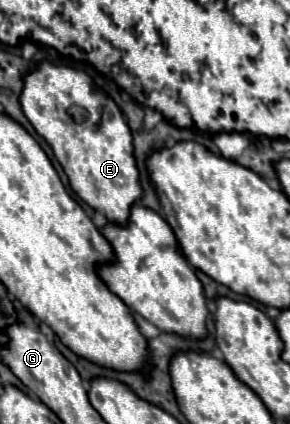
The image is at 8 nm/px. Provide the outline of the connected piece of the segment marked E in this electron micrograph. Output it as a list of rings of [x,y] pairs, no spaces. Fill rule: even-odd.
[[[42,62],[24,80],[20,104],[34,130],[48,142],[64,168],[70,188],[110,222],[128,224],[130,208],[142,198],[142,184],[134,158],[132,132],[116,102],[100,92],[86,72]],[[70,106],[84,108],[88,114],[86,120],[74,122],[68,114]]]

